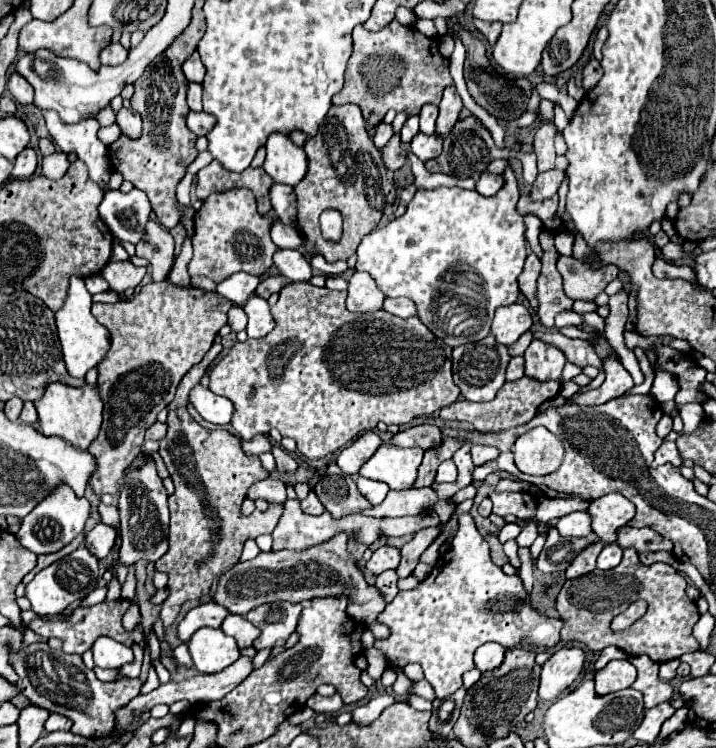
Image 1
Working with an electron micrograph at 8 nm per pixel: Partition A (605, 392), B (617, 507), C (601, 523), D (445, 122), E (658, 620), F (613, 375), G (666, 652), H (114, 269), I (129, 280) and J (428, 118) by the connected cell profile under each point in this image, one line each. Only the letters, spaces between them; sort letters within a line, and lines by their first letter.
A F
B C
D
E G
H I
J

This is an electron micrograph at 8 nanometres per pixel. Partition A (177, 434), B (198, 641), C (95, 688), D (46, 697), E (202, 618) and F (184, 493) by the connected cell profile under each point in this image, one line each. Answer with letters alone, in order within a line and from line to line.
A F
B
C D
E

